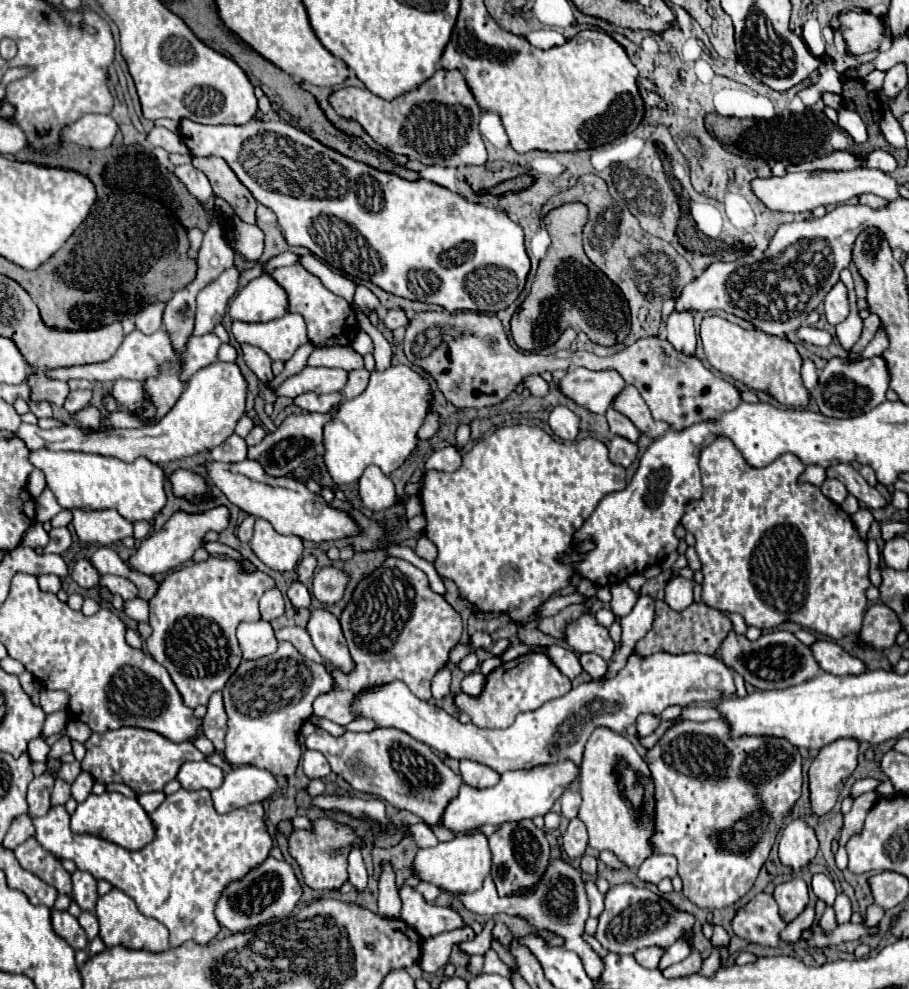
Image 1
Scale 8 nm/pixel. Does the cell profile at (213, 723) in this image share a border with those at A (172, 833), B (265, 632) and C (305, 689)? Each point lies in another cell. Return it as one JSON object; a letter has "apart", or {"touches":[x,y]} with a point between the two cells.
{"A":"apart","B":"apart","C":{"touches":[226,720]}}

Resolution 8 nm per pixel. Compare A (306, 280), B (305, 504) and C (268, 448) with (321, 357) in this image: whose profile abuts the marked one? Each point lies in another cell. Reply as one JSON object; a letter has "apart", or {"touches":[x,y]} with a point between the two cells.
{"A":{"touches":[333,346]},"B":"apart","C":"apart"}

